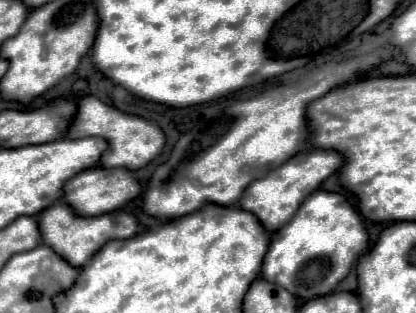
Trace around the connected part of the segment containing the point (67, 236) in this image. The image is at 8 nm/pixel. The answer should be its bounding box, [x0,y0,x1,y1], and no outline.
[37,202,139,268]

